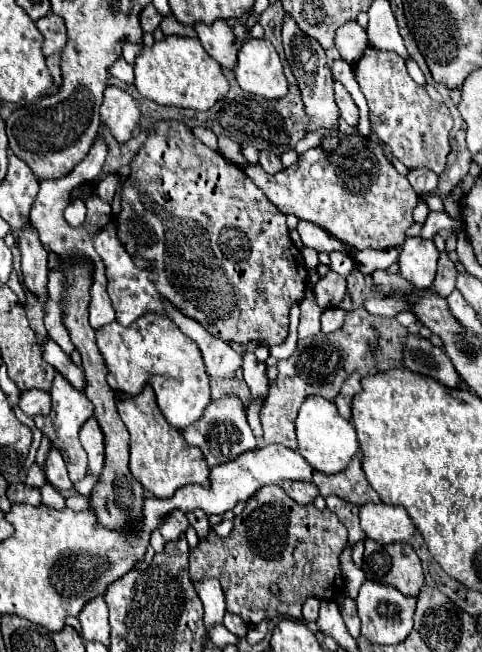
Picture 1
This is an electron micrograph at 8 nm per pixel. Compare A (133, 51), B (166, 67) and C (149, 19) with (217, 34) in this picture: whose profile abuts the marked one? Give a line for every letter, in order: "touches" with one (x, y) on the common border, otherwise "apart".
A: apart
B: touches (208, 53)
C: apart

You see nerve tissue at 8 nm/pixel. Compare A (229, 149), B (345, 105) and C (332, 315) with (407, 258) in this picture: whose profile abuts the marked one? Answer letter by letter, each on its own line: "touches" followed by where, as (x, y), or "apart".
A: apart
B: apart
C: apart

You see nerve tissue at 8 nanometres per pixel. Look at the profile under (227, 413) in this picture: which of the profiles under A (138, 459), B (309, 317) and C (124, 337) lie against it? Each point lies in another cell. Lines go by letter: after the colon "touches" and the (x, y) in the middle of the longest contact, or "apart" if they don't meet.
A: touches (196, 447)
B: apart
C: touches (199, 417)

